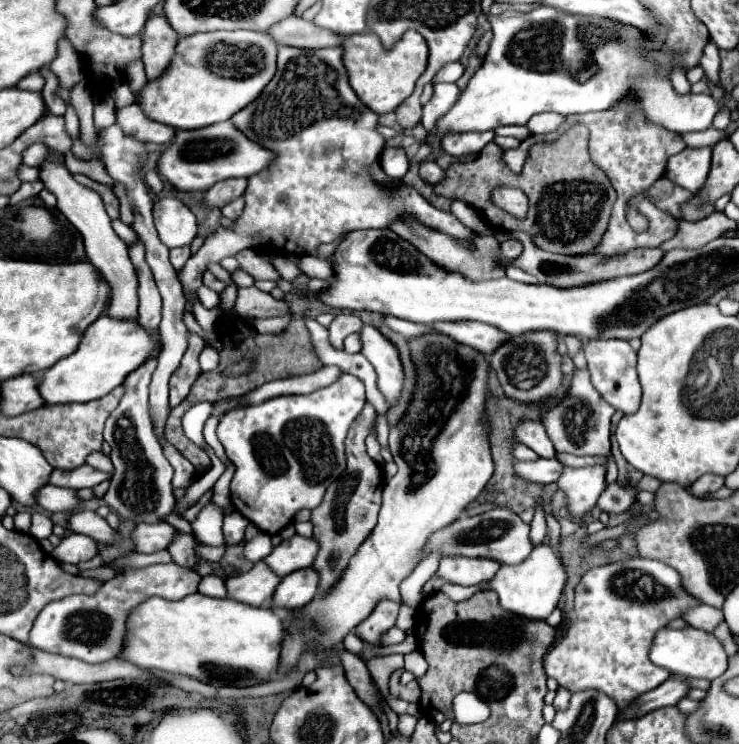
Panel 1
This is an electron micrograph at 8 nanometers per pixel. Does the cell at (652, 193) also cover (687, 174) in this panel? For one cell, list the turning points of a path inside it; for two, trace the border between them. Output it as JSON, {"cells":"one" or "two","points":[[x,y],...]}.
{"cells":"two","points":[[664,176],[668,177],[669,181],[672,181],[673,183],[675,183],[675,185],[680,185],[683,189],[688,189],[691,193],[694,194]]}

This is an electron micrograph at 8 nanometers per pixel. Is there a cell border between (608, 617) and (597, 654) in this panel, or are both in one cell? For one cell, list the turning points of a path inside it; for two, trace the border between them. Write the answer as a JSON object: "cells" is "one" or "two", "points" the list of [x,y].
{"cells":"one","points":[[606,634]]}

